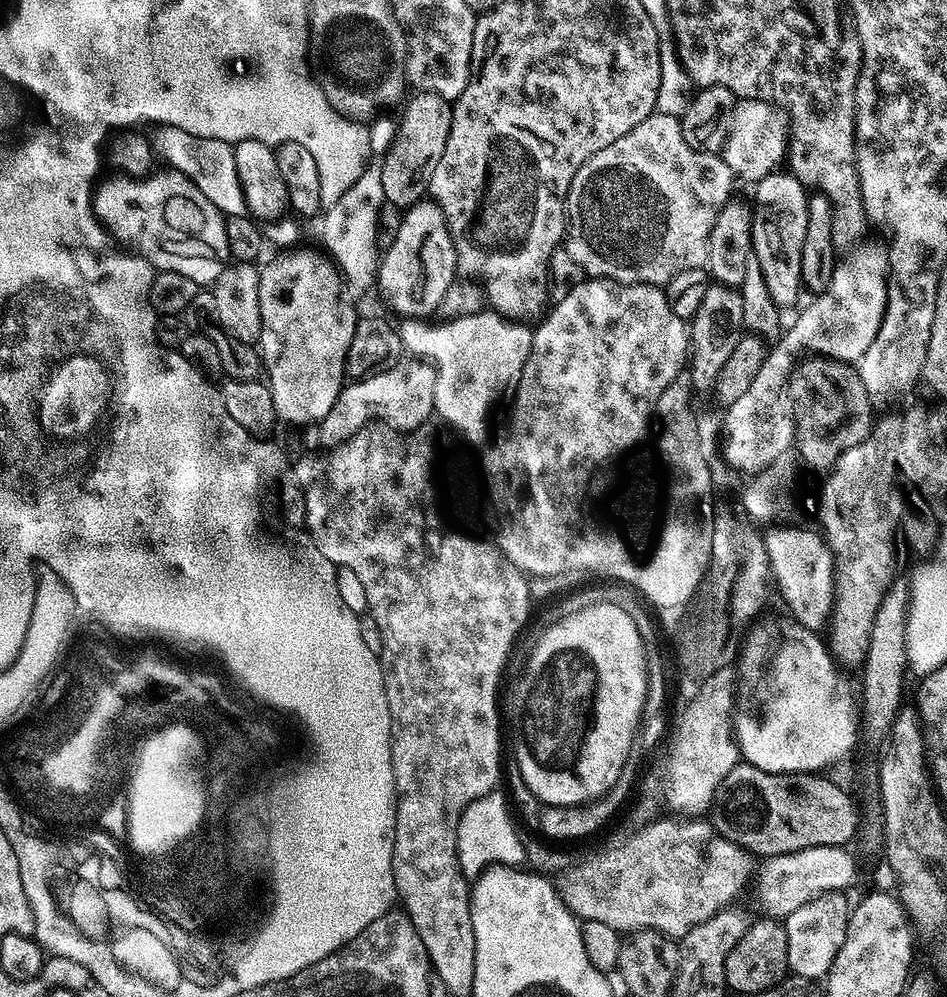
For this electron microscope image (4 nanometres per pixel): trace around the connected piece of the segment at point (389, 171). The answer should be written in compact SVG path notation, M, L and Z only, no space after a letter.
M416 92L413 97L405 106L404 113L398 116L396 136L379 161L386 201L399 210L407 210L425 199L425 185L432 177L434 166L438 166L438 158L442 158L442 150L446 150L452 121L452 104L449 101L429 92Z

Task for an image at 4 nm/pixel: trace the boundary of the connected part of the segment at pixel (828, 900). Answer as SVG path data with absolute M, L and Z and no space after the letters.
M827 892L806 902L806 906L798 906L798 910L794 910L794 914L790 914L783 921L788 972L791 975L804 976L815 981L827 977L830 966L834 958L838 958L838 950L842 950L842 942L846 938L850 911L848 898L842 892Z

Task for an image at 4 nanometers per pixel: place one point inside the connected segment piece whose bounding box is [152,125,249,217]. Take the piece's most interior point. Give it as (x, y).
(209, 163)

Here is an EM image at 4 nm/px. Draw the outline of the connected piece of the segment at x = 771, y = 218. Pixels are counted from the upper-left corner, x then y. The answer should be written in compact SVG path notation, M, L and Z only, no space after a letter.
M788 170L771 172L766 178L755 181L756 206L751 209L751 251L758 260L762 276L766 280L766 287L770 298L780 310L790 307L802 293L800 275L802 274L802 241L806 238L806 214L808 213L809 193L800 179Z

